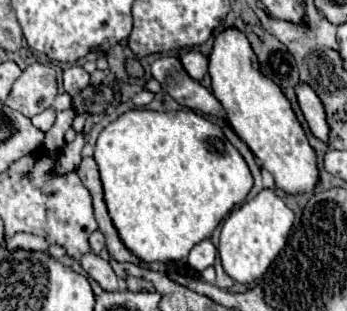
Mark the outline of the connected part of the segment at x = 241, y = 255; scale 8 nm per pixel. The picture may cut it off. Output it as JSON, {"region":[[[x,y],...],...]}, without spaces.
{"region":[[[270,189],[260,191],[254,199],[236,207],[228,215],[220,231],[218,253],[226,275],[242,285],[248,285],[258,277],[262,277],[266,269],[272,265],[272,261],[276,259],[276,255],[284,249],[288,233],[292,229],[292,221],[294,221],[294,213]]]}

